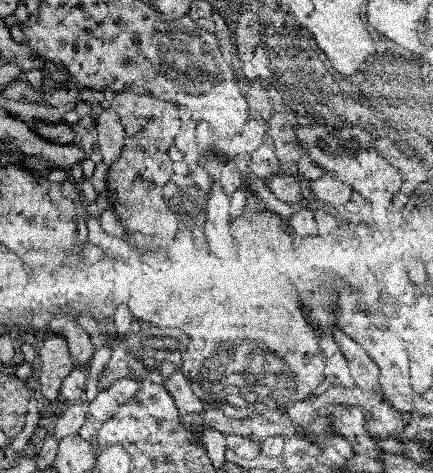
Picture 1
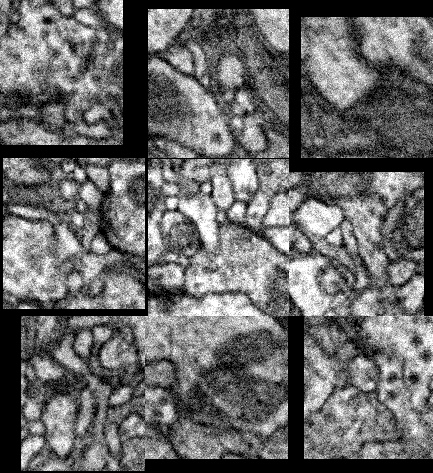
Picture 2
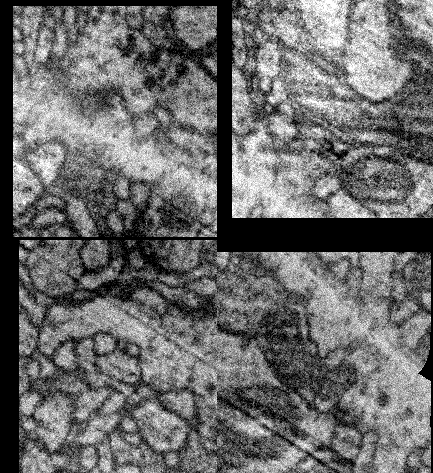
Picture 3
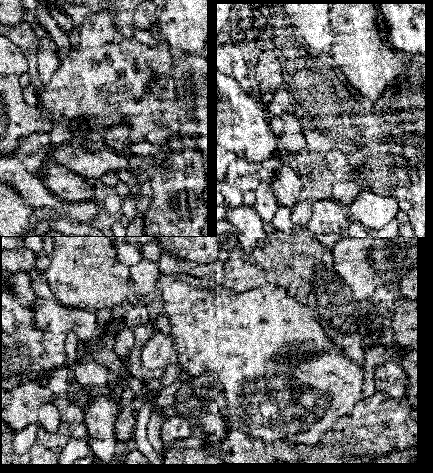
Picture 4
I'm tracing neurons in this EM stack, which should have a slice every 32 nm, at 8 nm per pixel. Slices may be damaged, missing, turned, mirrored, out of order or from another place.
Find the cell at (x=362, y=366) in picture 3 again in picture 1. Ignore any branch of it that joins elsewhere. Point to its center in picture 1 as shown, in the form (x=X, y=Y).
(x=430, y=328)

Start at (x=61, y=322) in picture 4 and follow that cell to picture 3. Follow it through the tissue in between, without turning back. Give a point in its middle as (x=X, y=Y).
(x=221, y=386)

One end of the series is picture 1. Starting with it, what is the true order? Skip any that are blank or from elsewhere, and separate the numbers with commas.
1, 4, 2, 3

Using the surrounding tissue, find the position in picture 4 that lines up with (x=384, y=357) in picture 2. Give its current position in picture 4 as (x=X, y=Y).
(x=412, y=361)

